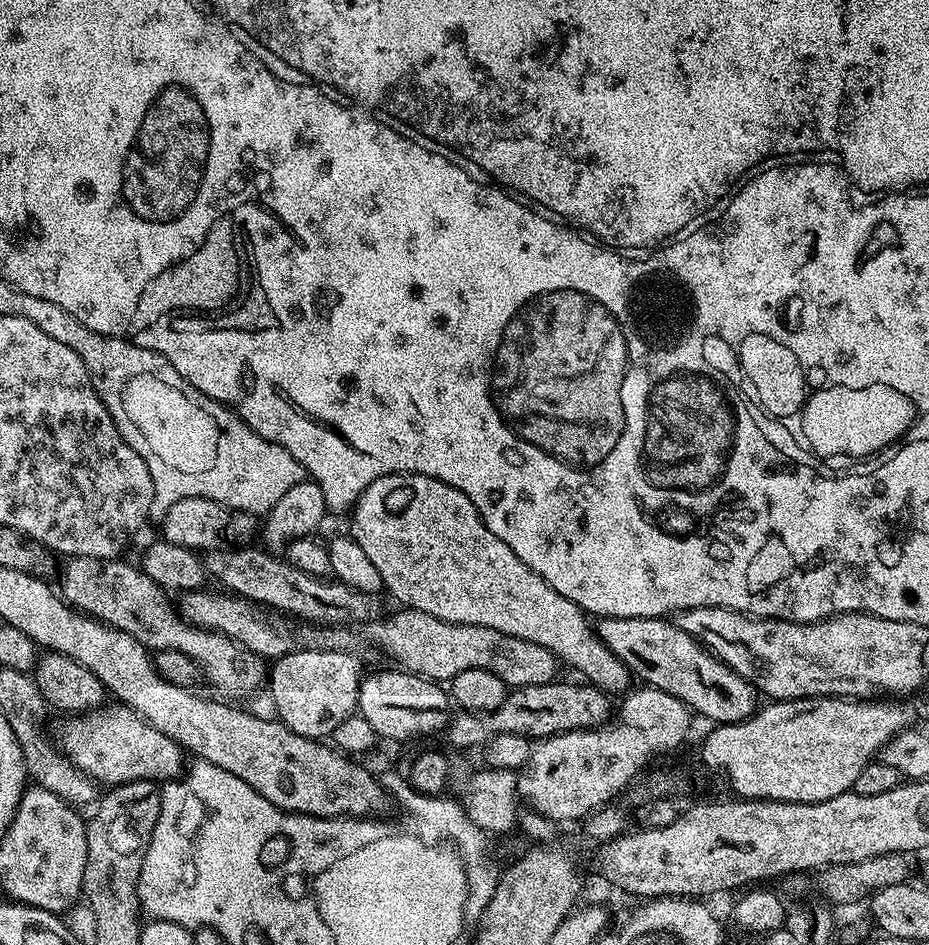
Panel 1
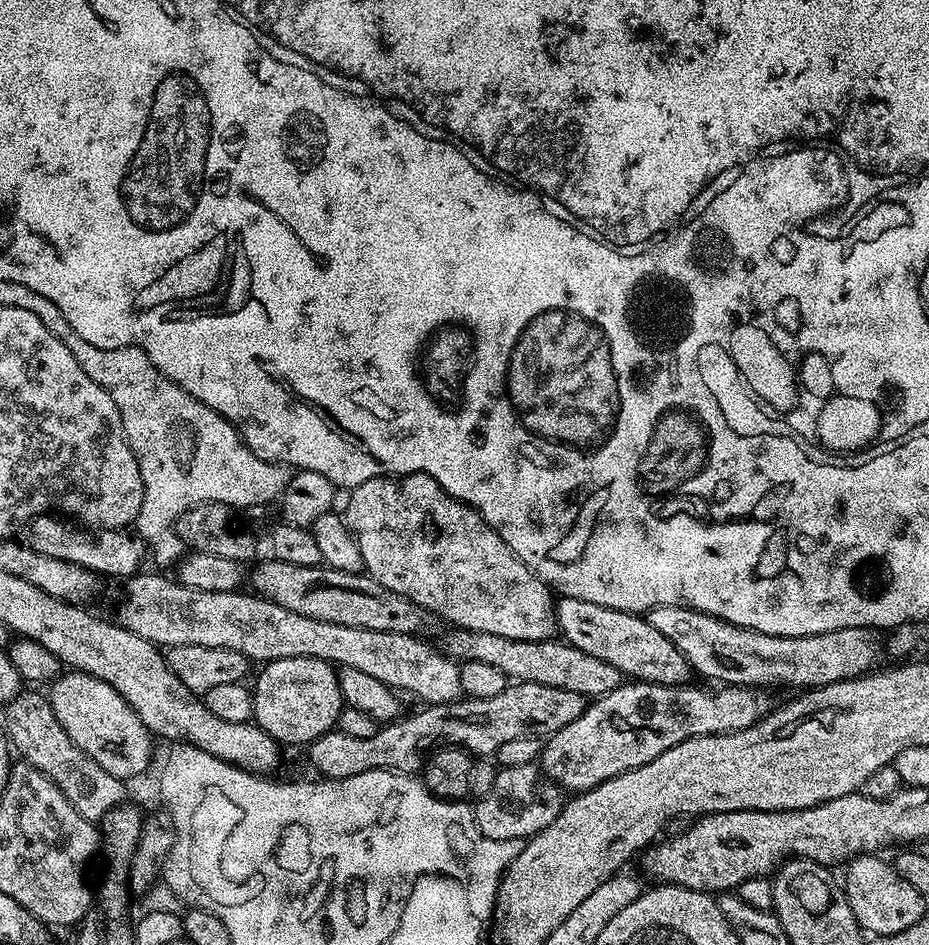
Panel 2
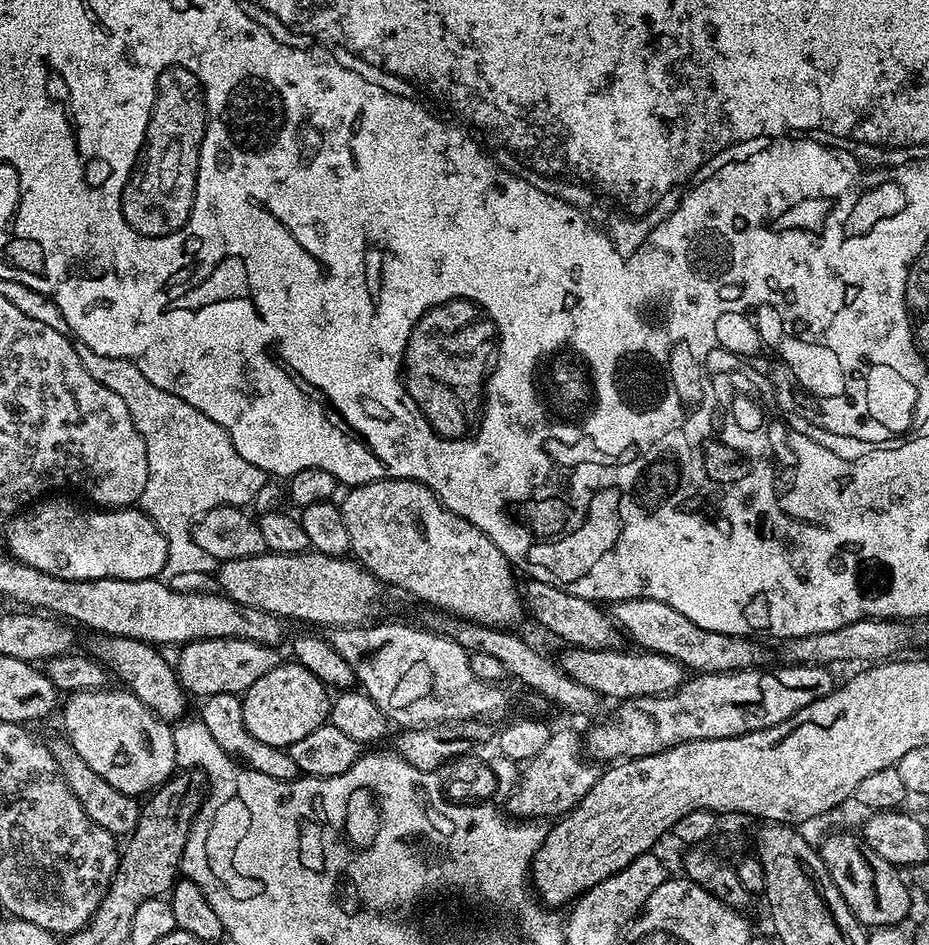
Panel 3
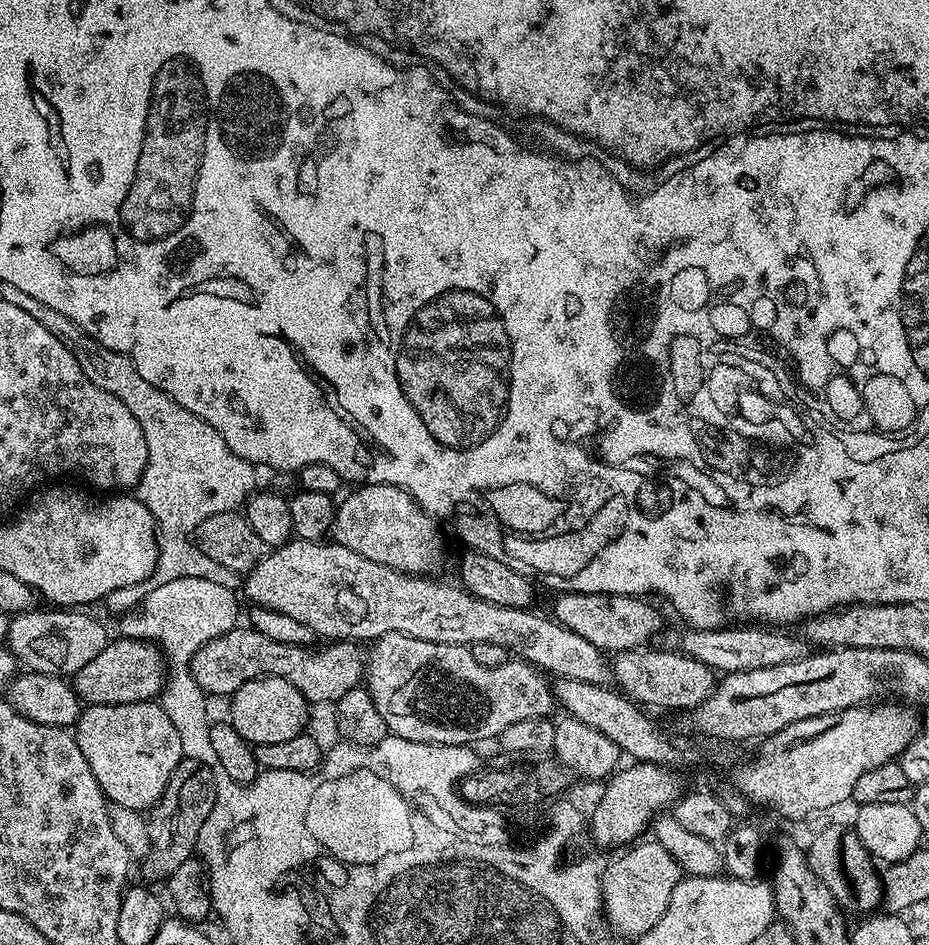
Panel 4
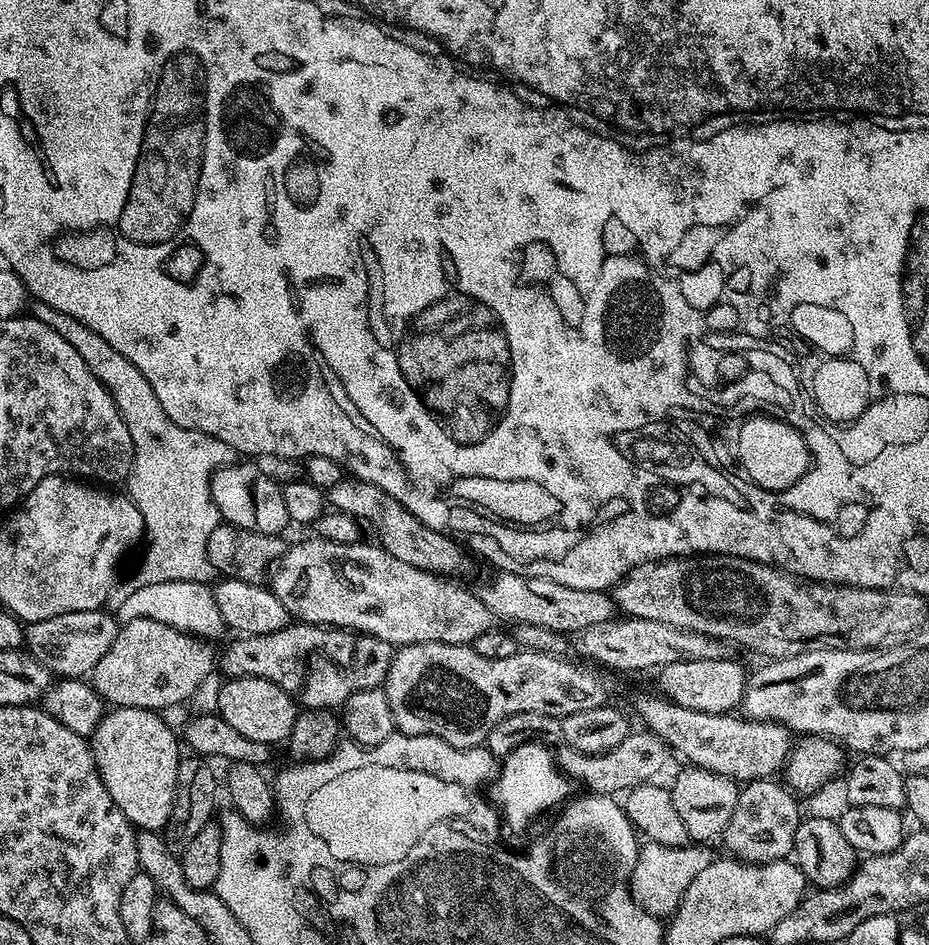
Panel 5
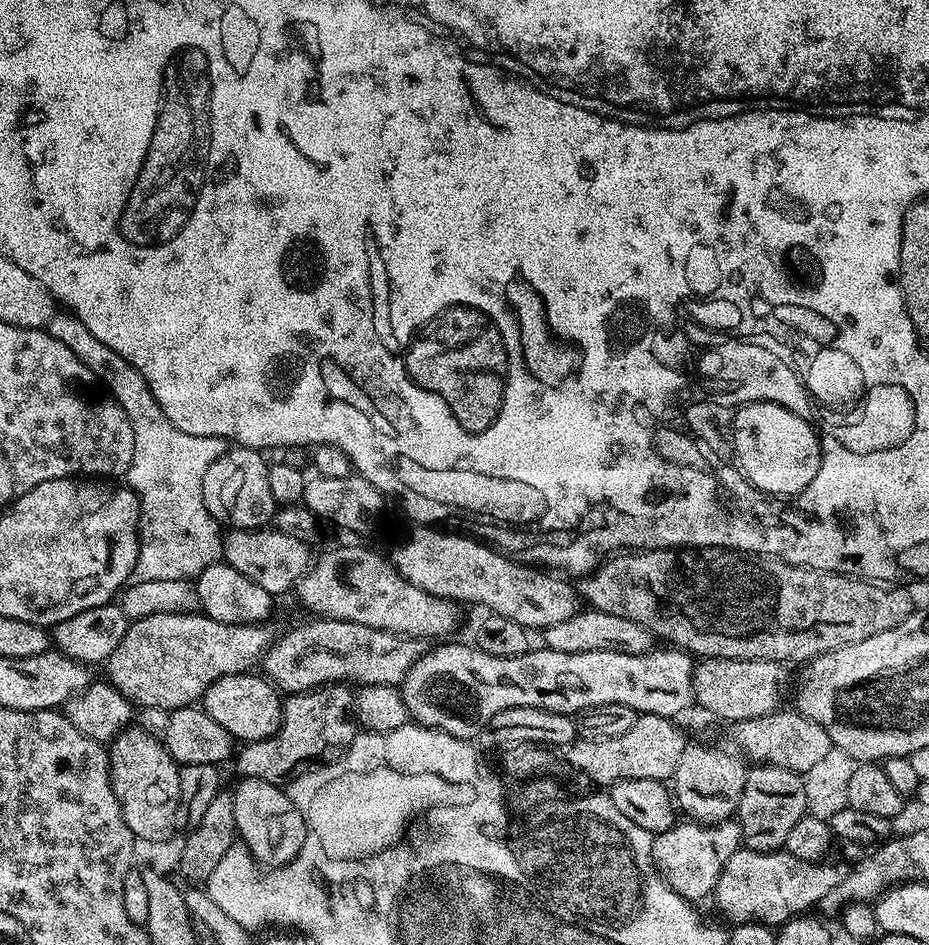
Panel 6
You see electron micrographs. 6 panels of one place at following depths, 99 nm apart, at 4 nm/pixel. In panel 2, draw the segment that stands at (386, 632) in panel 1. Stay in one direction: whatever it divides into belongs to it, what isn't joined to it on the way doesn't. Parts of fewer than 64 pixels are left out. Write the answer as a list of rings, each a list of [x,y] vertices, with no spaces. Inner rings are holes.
[[[465,628],[448,630],[444,636],[442,648],[447,655],[457,662],[486,662],[489,666],[498,666],[502,674],[506,674],[512,682],[534,682],[542,686],[554,686],[562,690],[574,690],[574,694],[582,694],[586,698],[599,698],[610,694],[622,682],[622,674],[610,662],[602,662],[602,658],[594,658],[594,654],[586,654],[586,650],[578,650],[574,645],[560,638],[551,640],[515,640],[502,638],[498,634],[471,632]]]

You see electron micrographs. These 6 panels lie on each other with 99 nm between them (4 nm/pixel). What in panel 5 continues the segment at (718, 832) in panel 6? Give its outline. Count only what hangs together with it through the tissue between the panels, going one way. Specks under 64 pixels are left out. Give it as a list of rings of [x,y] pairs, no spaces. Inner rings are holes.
[[[645,843],[641,847],[638,858],[634,862],[634,868],[630,877],[632,897],[636,899],[640,907],[645,908],[650,915],[657,918],[671,917],[679,908],[686,890],[690,890],[690,882],[706,870],[714,859],[714,853],[708,846],[666,846],[665,844]]]

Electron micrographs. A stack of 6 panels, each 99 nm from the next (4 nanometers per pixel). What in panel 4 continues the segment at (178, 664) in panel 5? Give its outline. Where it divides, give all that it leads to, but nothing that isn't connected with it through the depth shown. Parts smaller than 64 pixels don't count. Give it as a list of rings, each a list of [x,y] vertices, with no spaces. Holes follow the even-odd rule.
[[[109,639],[108,644],[91,662],[71,677],[76,697],[85,705],[133,704],[143,700],[155,701],[164,688],[166,661],[163,652],[151,640]]]

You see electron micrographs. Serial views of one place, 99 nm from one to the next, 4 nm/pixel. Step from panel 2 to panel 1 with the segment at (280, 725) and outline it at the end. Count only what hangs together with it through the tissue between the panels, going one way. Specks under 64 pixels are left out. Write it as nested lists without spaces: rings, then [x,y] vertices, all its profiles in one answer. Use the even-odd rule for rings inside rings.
[[[306,650],[281,656],[271,665],[266,688],[272,691],[272,704],[280,723],[294,734],[323,741],[356,711],[362,671],[360,660],[352,652]]]

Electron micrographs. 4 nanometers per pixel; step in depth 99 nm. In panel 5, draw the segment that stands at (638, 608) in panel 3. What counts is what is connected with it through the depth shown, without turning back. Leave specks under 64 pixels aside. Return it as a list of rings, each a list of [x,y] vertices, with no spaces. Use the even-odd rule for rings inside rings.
[[[497,571],[493,580],[478,588],[482,602],[495,617],[514,620],[515,625],[529,624],[542,626],[551,632],[575,634],[598,622],[606,622],[617,615],[615,600],[607,591],[574,590],[574,586],[564,586],[549,578],[524,577],[522,574]]]

